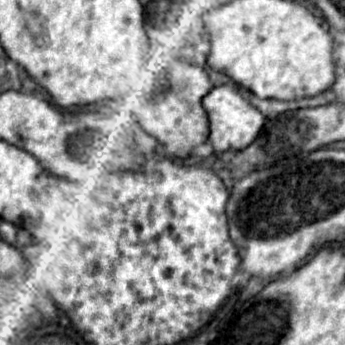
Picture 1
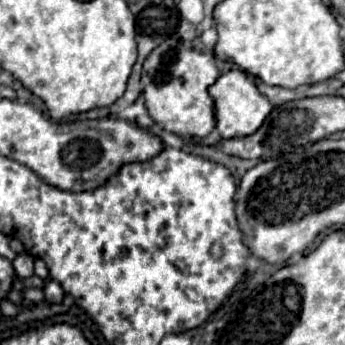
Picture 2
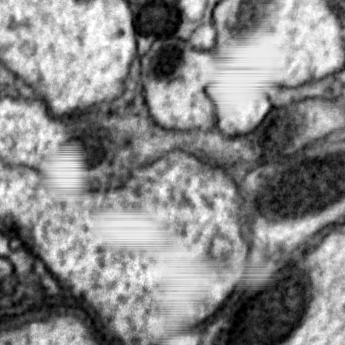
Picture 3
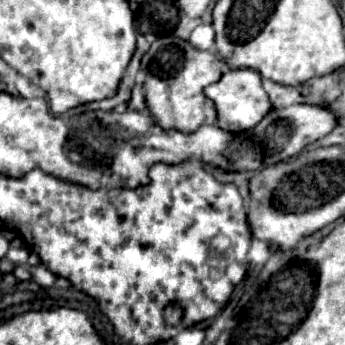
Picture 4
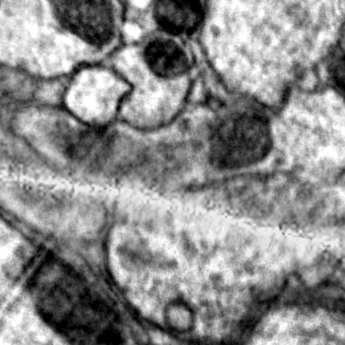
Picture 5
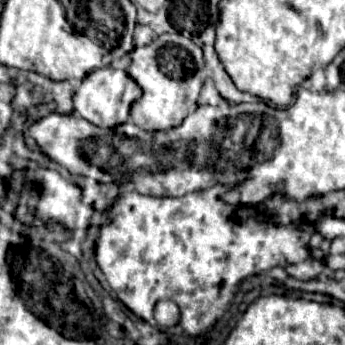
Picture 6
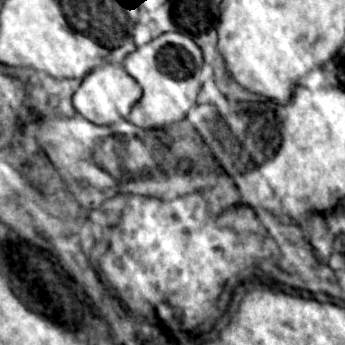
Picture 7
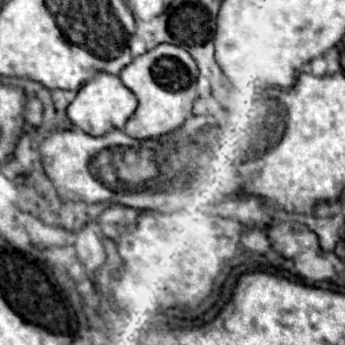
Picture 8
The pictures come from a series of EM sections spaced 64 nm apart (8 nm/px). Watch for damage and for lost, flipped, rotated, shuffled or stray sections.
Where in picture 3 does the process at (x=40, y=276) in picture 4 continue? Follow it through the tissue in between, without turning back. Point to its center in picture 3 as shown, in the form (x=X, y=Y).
(x=47, y=282)

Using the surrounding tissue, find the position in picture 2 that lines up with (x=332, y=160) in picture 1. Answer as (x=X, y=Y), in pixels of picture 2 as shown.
(x=339, y=149)

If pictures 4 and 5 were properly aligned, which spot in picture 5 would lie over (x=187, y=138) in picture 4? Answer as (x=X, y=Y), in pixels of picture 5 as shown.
(x=146, y=135)

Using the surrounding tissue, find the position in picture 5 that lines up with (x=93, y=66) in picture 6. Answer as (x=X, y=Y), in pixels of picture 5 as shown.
(x=82, y=62)

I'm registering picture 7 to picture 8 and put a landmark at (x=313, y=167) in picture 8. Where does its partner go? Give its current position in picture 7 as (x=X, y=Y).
(x=308, y=179)

